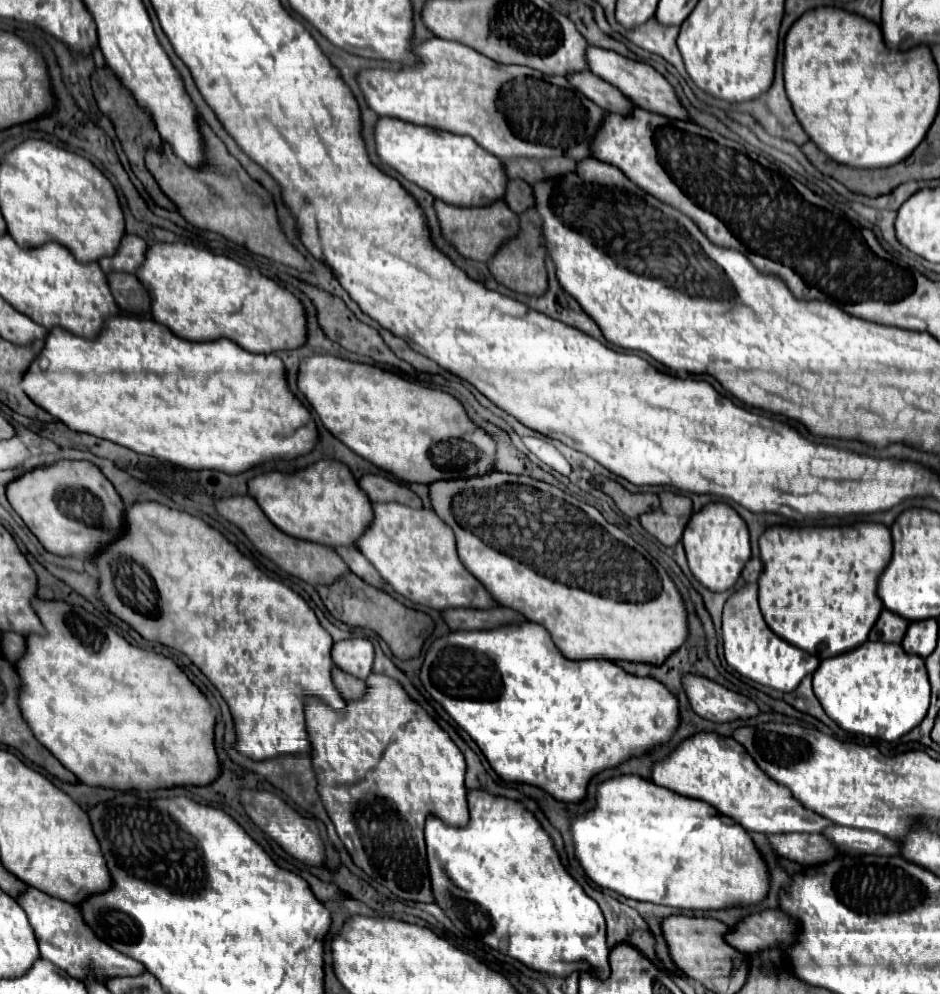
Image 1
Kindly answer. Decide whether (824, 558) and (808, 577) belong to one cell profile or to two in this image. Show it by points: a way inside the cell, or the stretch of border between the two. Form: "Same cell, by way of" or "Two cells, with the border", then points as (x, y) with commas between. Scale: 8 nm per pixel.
Same cell, by way of (810, 579)

